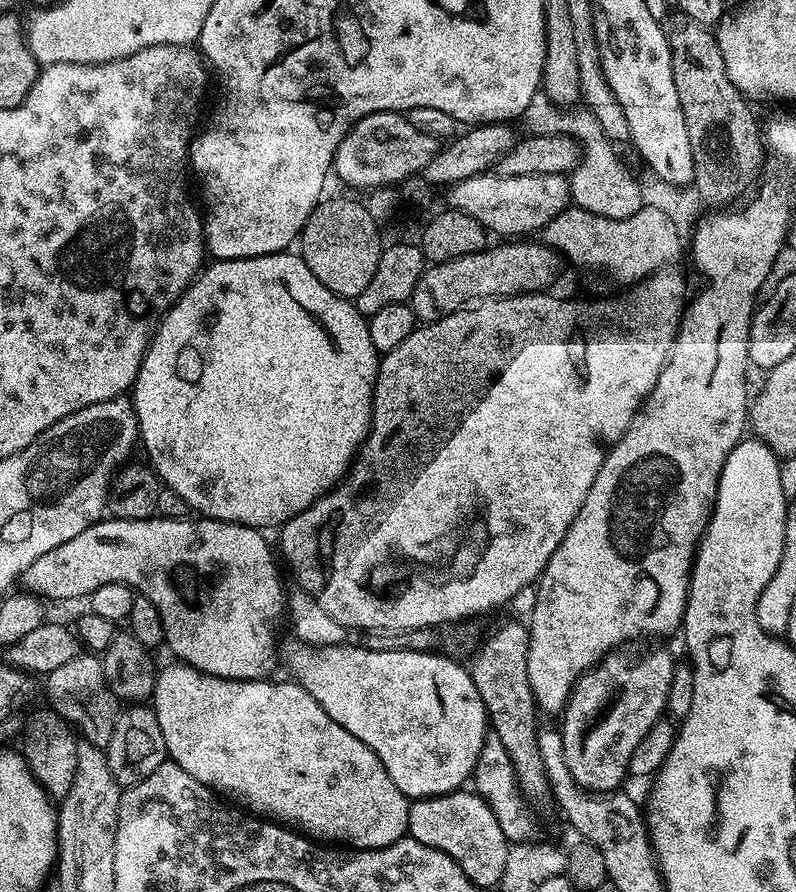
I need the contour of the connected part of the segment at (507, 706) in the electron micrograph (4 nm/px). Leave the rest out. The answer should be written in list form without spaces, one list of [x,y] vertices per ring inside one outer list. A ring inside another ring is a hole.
[[[508,620],[505,624],[500,624],[488,637],[479,641],[478,647],[475,649],[472,664],[470,663],[470,671],[474,686],[478,686],[478,694],[482,698],[484,708],[488,711],[488,722],[490,725],[491,735],[498,738],[498,742],[502,742],[502,746],[506,746],[506,750],[510,754],[510,760],[514,762],[514,770],[516,771],[516,781],[520,784],[520,791],[528,797],[529,801],[537,802],[550,792],[547,774],[544,772],[542,757],[538,750],[538,719],[536,720],[536,712],[538,713],[538,705],[532,687],[530,686],[530,674],[528,673],[528,647],[530,646],[530,638],[528,637],[527,627],[516,620]]]

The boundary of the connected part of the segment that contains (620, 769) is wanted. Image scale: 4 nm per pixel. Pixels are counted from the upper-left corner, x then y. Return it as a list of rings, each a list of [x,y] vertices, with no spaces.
[[[648,648],[645,652],[613,650],[595,664],[589,672],[583,672],[572,688],[572,696],[565,706],[562,719],[566,764],[574,780],[588,791],[615,792],[628,776],[630,758],[638,750],[638,742],[646,738],[648,731],[665,715],[668,707],[670,684],[674,678],[676,660],[664,648]]]

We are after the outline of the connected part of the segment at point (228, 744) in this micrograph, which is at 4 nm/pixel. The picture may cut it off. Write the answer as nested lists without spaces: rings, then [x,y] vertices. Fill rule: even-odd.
[[[171,662],[159,669],[156,673],[156,685],[150,697],[150,707],[156,712],[158,725],[161,726],[162,736],[165,739],[165,750],[170,757],[171,763],[182,766],[190,778],[198,778],[207,788],[227,798],[233,805],[247,810],[257,818],[265,821],[291,828],[294,832],[299,832],[316,842],[331,842],[336,846],[347,846],[353,850],[363,850],[365,848],[385,848],[394,842],[405,839],[408,830],[408,805],[409,797],[394,786],[394,778],[386,774],[386,766],[350,730],[338,726],[322,706],[310,695],[302,685],[295,682],[279,684],[276,678],[265,678],[263,680],[231,680],[230,678],[218,678],[205,672],[200,672],[196,668],[191,668],[189,664]]]

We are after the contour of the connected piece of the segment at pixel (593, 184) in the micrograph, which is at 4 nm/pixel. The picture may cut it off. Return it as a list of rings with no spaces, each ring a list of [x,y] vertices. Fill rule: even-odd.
[[[536,90],[522,118],[533,135],[571,136],[583,148],[582,159],[569,177],[569,197],[575,205],[610,219],[628,218],[643,206],[641,181],[625,168],[614,150],[615,145],[602,130],[593,112],[587,106],[579,108],[565,110],[551,101],[543,90]]]

